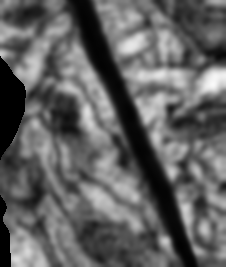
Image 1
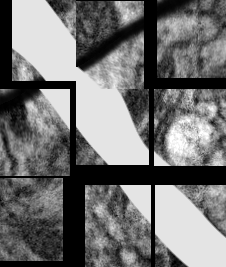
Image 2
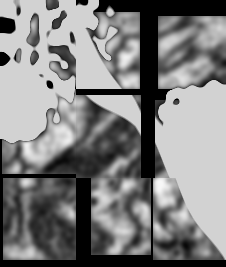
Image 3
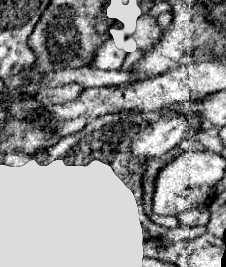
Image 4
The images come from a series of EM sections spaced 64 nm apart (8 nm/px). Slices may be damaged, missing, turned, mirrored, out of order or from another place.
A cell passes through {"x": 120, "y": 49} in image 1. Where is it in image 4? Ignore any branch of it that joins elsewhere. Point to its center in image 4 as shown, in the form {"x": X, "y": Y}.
{"x": 110, "y": 55}

